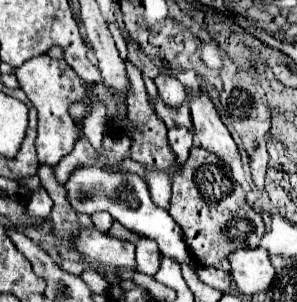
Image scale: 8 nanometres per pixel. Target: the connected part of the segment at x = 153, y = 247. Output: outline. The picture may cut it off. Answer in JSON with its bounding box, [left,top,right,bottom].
[110,222,162,276]

